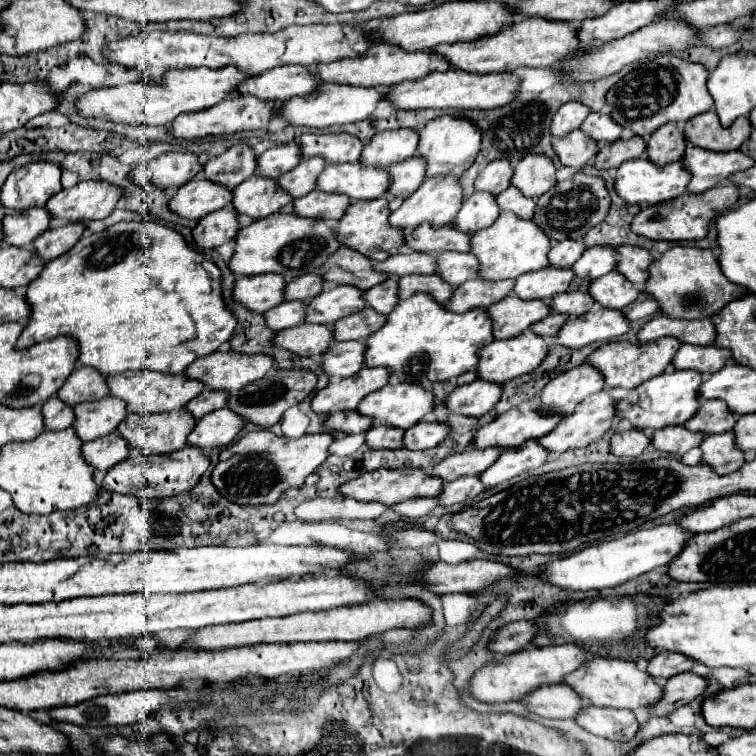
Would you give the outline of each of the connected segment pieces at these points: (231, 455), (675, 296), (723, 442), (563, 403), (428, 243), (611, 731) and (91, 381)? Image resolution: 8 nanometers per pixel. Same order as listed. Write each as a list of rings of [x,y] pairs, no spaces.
[[[268,429],[246,433],[222,451],[220,463],[212,471],[212,483],[226,499],[242,505],[276,503],[284,491],[300,489],[304,479],[326,461],[332,441],[334,437],[330,433],[304,435],[298,439],[280,437]]]
[[[680,245],[672,247],[652,263],[650,279],[644,289],[648,295],[652,295],[658,301],[664,315],[676,319],[714,317],[730,301],[744,297],[748,293],[746,287],[734,285],[724,277],[724,273],[720,271],[720,263],[710,249],[680,247]]]
[[[732,431],[720,433],[720,435],[706,435],[704,443],[700,443],[702,449],[702,461],[706,465],[712,465],[716,473],[734,473],[738,471],[746,459],[744,451],[736,447],[736,435]]]
[[[582,363],[554,377],[540,393],[540,409],[548,413],[572,413],[578,403],[604,387],[604,375],[590,363]]]
[[[430,223],[418,225],[406,235],[406,245],[414,251],[470,251],[470,233],[456,229],[452,223],[442,227],[432,227]]]
[[[588,705],[576,715],[576,725],[612,741],[630,741],[638,731],[638,721],[630,709]]]
[[[78,367],[64,383],[64,387],[56,393],[64,403],[78,405],[84,401],[96,401],[106,395],[108,383],[106,377],[100,375],[100,371],[94,371],[94,367]]]

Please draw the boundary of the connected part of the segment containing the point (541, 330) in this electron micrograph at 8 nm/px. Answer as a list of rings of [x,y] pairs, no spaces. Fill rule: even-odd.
[[[552,313],[548,315],[548,319],[542,319],[540,323],[532,325],[530,329],[542,337],[556,337],[556,333],[560,331],[560,327],[568,321],[568,315],[562,315],[562,313]]]

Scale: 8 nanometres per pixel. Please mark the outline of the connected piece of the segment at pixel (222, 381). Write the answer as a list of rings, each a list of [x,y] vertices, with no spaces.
[[[214,351],[196,359],[188,367],[186,375],[200,379],[208,389],[232,393],[256,379],[262,379],[270,369],[274,369],[274,365],[276,361],[262,353],[246,355],[238,351]]]

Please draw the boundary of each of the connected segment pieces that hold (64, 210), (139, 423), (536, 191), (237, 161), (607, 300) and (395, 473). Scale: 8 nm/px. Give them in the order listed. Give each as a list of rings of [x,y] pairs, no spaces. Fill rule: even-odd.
[[[80,181],[74,187],[56,193],[46,203],[46,209],[52,217],[92,221],[108,217],[120,199],[124,199],[120,185],[112,185],[108,181]]]
[[[186,409],[156,415],[130,413],[118,427],[120,435],[134,447],[154,453],[174,453],[188,443],[196,419]]]
[[[526,155],[516,167],[512,185],[518,187],[528,197],[538,197],[546,193],[556,183],[554,161],[546,155]]]
[[[246,143],[232,145],[224,155],[208,159],[204,165],[204,173],[210,181],[222,183],[234,189],[240,181],[250,179],[256,173],[258,155]]]
[[[610,271],[608,275],[594,279],[588,293],[606,309],[624,309],[640,295],[640,291],[624,275],[620,275],[620,271]]]
[[[414,467],[412,469],[376,469],[376,471],[360,475],[358,479],[344,483],[340,487],[340,493],[346,497],[352,497],[356,501],[380,501],[386,505],[394,505],[394,503],[400,503],[400,501],[406,501],[412,497],[436,497],[444,489],[444,485],[446,485],[444,479],[440,479],[432,473],[426,473],[420,467],[416,467],[416,469]],[[434,485],[436,485],[436,489],[434,489]]]

